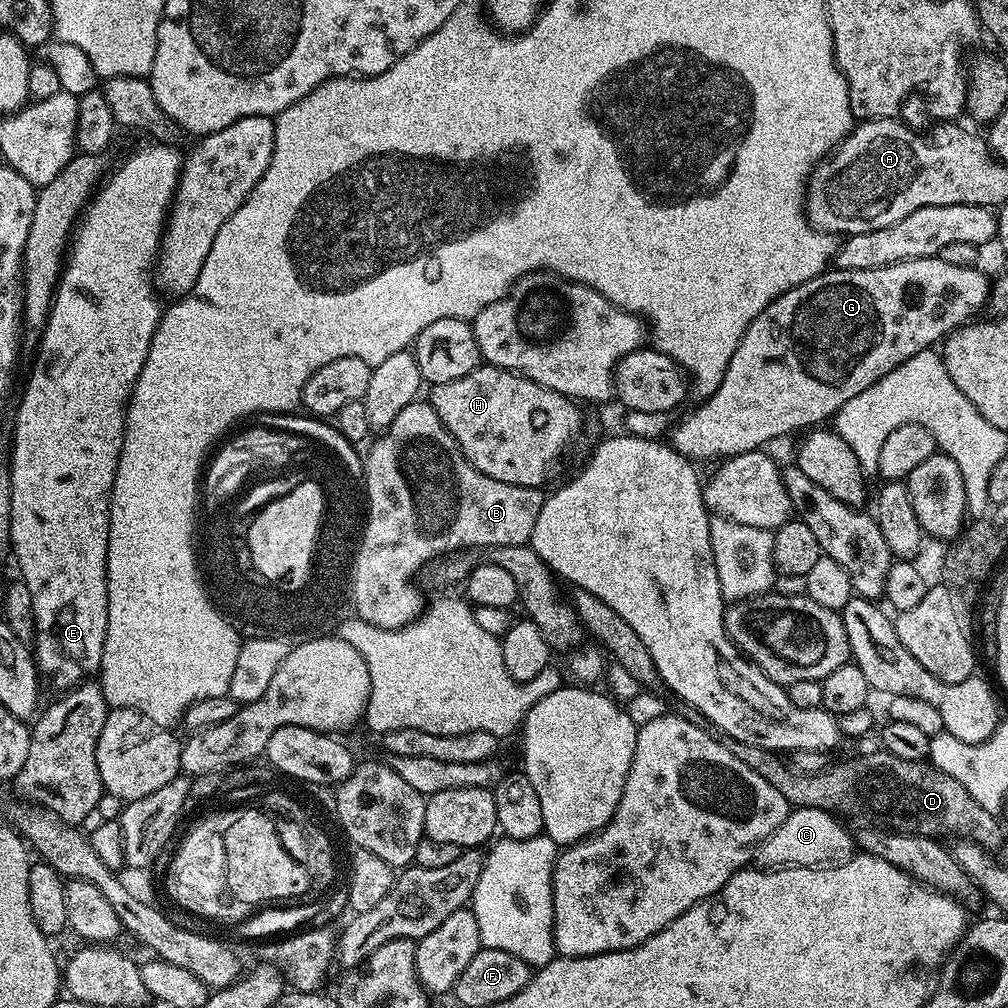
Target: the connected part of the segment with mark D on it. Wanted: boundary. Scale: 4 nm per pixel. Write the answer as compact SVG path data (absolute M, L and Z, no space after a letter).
M728 740L727 745L734 758L742 758L750 770L758 770L770 786L785 796L789 805L822 808L833 814L845 812L848 816L869 816L872 819L869 821L893 832L913 832L937 838L943 837L943 832L949 832L949 837L977 840L989 850L996 850L1004 840L1004 828L996 821L997 813L980 806L960 782L931 762L907 760L877 750L841 764L829 763L822 772L805 774L793 770L783 755L765 748L737 740Z

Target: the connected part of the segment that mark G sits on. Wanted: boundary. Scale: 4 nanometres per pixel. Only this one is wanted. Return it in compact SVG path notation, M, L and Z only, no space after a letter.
M927 256L917 260L903 260L890 266L882 266L874 270L850 270L849 268L833 267L831 270L825 270L820 276L813 280L807 280L805 284L799 284L790 289L786 294L782 294L758 318L750 322L738 350L734 350L734 358L730 358L730 366L726 366L726 374L718 386L714 395L707 397L693 412L688 412L681 418L680 424L673 423L670 428L670 445L676 452L688 457L693 462L700 460L712 460L715 456L727 458L740 455L746 451L763 449L767 440L776 440L779 436L788 436L791 432L799 433L801 430L811 429L813 426L823 425L828 419L835 417L839 413L841 406L850 402L862 390L874 386L890 370L902 366L902 362L909 360L914 354L931 349L939 345L947 337L949 332L955 328L961 327L973 319L972 316L980 307L990 298L990 280L979 272L979 267L973 266L950 266L950 262L942 262L939 256Z

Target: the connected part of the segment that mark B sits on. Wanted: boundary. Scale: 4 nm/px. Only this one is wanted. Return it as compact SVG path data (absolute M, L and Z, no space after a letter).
M417 398L412 400L410 406L405 406L398 414L398 418L394 418L394 422L390 422L390 426L383 429L371 441L371 444L372 449L369 450L368 456L366 454L366 459L363 461L364 480L369 492L369 514L372 515L372 518L371 527L368 528L367 540L364 540L363 551L360 553L359 568L356 573L356 596L359 601L356 616L359 619L370 622L379 628L401 628L411 624L420 617L421 612L426 607L426 599L424 600L423 594L416 589L416 584L412 581L419 574L420 567L423 564L425 566L431 565L437 558L446 556L450 552L487 550L489 548L501 548L507 544L528 544L531 541L534 522L538 522L538 510L542 503L541 489L514 486L510 482L498 482L494 478L482 474L482 470L475 468L464 457L458 442L450 434L450 430L446 430L442 418L438 418L438 414L432 409L431 403L427 399Z

